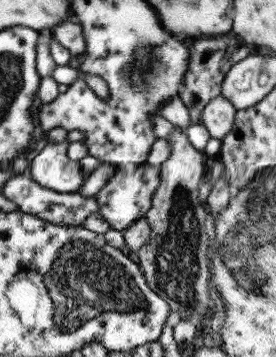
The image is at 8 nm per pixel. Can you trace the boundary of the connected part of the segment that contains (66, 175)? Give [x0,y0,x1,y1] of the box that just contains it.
[29,136,86,193]

